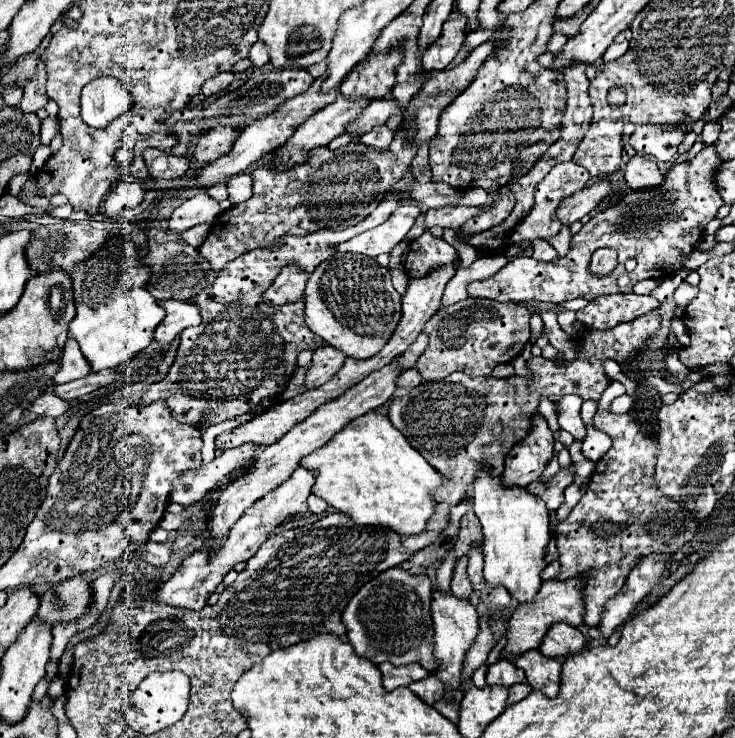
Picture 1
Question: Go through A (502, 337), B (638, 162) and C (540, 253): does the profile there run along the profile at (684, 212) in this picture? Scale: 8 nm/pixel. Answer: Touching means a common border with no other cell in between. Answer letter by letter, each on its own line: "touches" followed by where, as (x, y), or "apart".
A: touches (497, 300)
B: touches (650, 188)
C: touches (543, 260)

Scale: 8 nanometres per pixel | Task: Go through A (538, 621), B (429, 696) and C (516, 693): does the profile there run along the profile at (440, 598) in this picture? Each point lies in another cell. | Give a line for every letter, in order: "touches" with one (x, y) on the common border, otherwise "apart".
A: apart
B: touches (440, 680)
C: apart

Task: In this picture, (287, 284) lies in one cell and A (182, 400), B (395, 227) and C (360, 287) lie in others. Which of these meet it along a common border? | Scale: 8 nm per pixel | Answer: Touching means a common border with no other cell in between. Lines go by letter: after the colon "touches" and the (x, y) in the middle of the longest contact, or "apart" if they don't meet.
A: touches (274, 280)
B: apart
C: touches (305, 285)

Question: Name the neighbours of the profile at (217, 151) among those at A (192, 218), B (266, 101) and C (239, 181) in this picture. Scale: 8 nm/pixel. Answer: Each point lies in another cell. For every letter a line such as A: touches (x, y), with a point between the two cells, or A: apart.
A: apart
B: touches (216, 126)
C: apart

